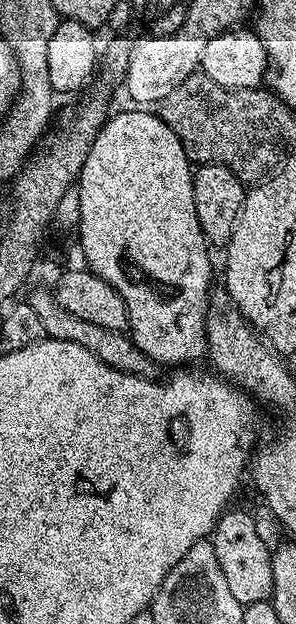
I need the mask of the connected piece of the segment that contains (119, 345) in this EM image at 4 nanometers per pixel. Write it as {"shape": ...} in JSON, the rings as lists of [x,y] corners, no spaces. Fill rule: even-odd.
{"shape":[[[43,288],[37,289],[32,296],[29,296],[29,302],[35,313],[41,317],[41,323],[44,324],[50,339],[61,342],[77,342],[77,346],[85,346],[85,350],[89,350],[89,354],[93,354],[101,362],[105,362],[105,366],[109,366],[113,370],[121,370],[134,376],[143,376],[146,380],[156,379],[157,365],[155,361],[150,360],[132,342],[127,332],[105,330],[105,326],[97,326],[94,322],[85,322],[85,318],[77,318],[77,314],[69,314],[55,301],[54,295],[48,289],[47,292]]]}

